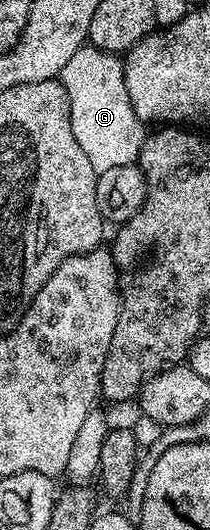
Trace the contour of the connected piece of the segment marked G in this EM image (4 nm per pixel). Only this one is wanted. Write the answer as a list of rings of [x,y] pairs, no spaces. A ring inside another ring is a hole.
[[[83,46],[80,50],[76,50],[76,54],[72,54],[68,66],[64,66],[60,77],[70,103],[72,134],[76,134],[76,142],[80,142],[80,150],[84,150],[84,154],[88,154],[88,162],[92,162],[94,171],[97,173],[112,170],[112,166],[124,166],[124,158],[130,156],[130,154],[124,154],[124,130],[144,130],[144,125],[138,119],[134,104],[128,98],[128,86],[122,77],[123,65],[119,61],[118,64],[114,61],[117,59],[110,58],[107,59],[110,61],[103,68],[94,68],[94,59],[99,59],[99,56],[97,48]]]

